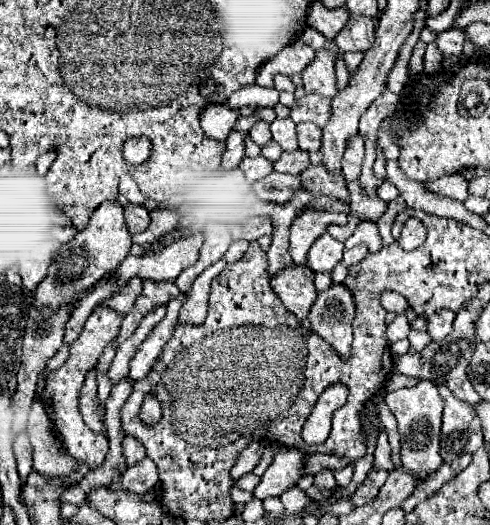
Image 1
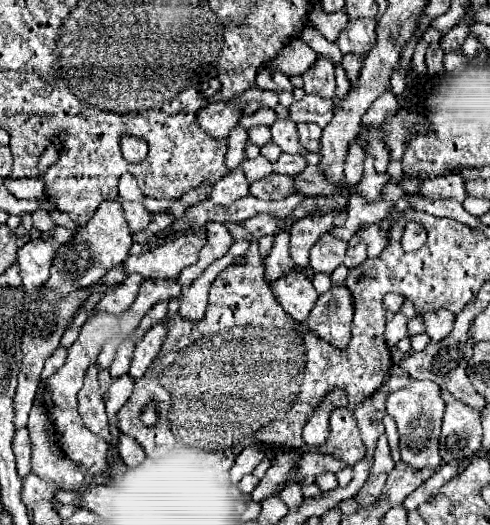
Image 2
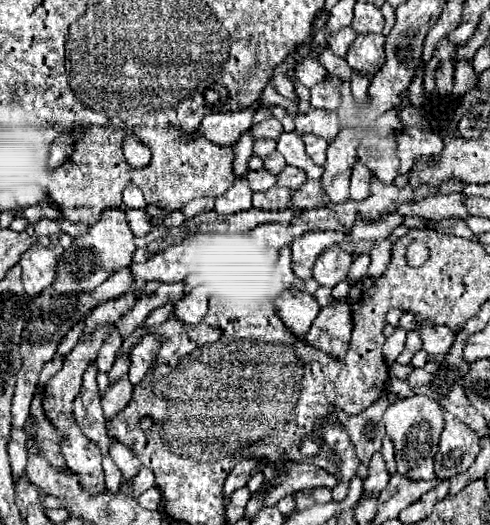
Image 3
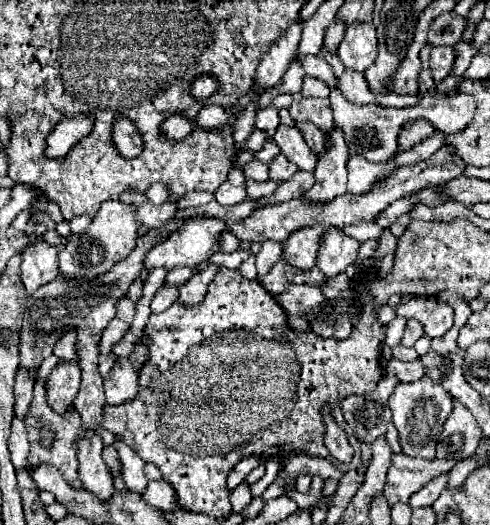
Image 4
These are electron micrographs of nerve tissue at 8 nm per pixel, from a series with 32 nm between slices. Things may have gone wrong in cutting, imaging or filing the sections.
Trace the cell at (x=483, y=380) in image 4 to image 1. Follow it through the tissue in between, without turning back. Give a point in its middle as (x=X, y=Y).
(x=485, y=371)

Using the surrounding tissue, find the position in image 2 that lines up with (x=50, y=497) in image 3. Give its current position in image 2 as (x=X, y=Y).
(x=56, y=492)

